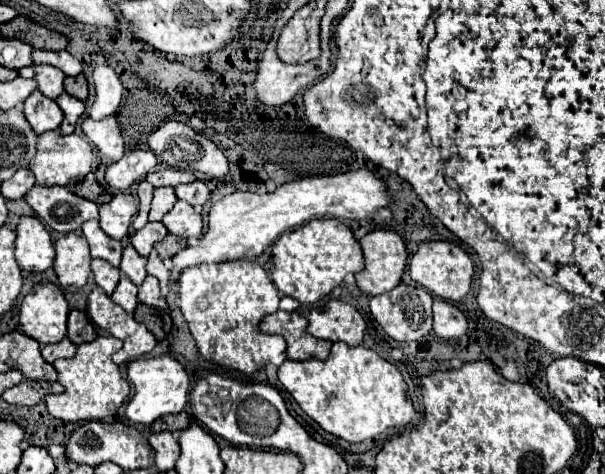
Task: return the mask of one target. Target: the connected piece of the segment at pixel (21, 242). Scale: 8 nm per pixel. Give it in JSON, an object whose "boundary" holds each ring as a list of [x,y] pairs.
{"boundary":[[[22,215],[16,225],[16,261],[26,271],[46,271],[54,261],[50,233],[38,217]]]}

